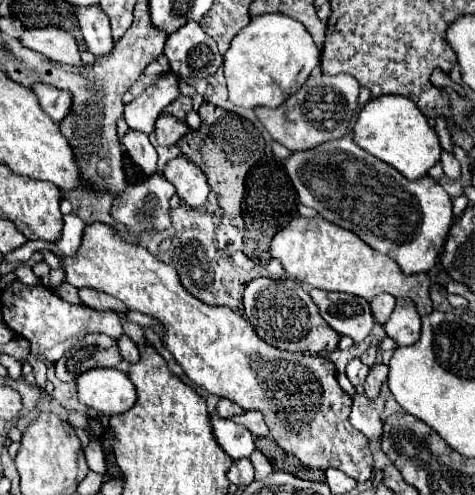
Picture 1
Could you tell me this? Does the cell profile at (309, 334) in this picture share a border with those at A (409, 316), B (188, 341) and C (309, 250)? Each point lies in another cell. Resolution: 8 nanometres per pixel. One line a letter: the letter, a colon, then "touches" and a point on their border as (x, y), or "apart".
A: apart
B: touches (279, 348)
C: touches (298, 282)

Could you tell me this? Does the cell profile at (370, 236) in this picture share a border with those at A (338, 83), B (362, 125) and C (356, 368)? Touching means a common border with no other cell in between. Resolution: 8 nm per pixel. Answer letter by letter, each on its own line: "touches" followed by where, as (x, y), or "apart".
A: touches (319, 144)
B: touches (387, 163)
C: apart

